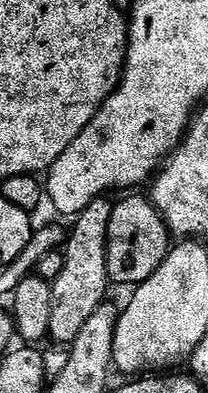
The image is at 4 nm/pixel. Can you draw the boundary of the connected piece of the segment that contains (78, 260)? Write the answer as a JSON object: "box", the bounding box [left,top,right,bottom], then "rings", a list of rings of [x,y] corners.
{"box":[48,196,113,347],"rings":[[[107,196],[94,199],[77,213],[66,233],[66,240],[62,246],[64,266],[62,275],[54,279],[52,283],[52,304],[50,310],[50,327],[48,337],[57,346],[70,347],[78,334],[82,332],[82,326],[90,320],[90,315],[98,311],[98,307],[105,304],[104,297],[110,290],[108,279],[108,232],[110,231],[110,215],[113,202]]]}

